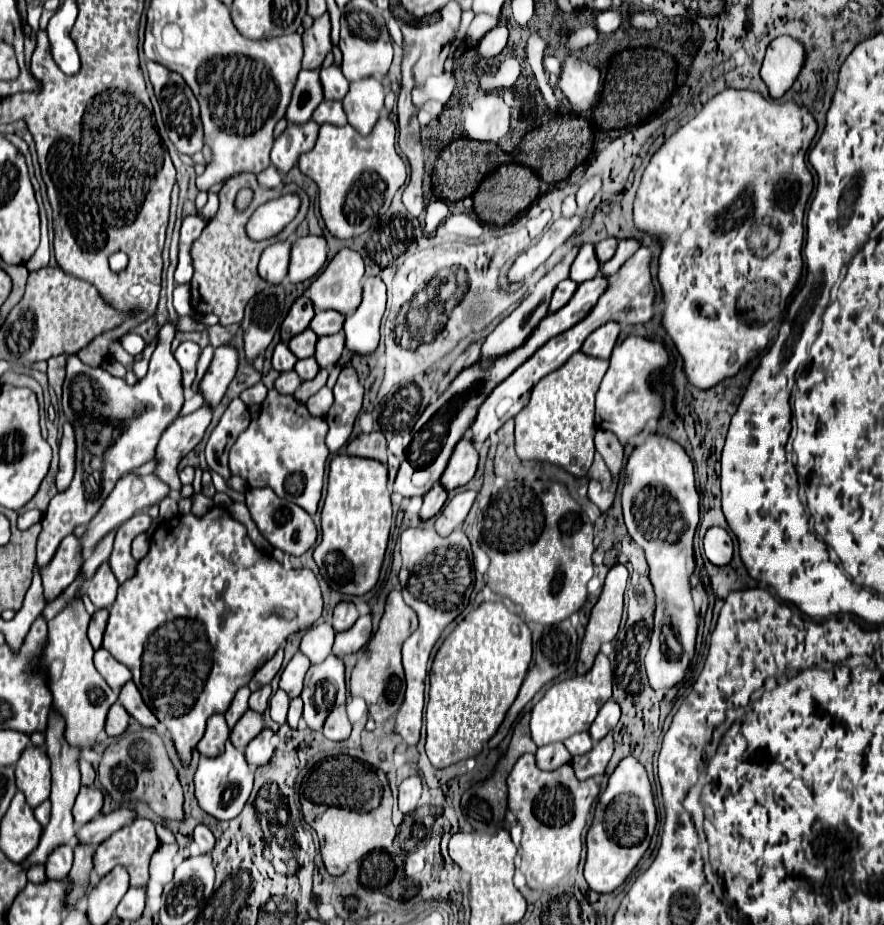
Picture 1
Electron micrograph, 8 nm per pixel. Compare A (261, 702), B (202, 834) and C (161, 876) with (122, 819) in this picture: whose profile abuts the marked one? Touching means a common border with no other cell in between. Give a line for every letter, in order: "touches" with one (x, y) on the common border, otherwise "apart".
A: apart
B: apart
C: apart

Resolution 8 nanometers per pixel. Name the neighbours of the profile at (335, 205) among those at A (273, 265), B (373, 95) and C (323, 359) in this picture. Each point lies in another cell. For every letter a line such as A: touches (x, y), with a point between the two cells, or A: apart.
A: apart
B: touches (370, 131)
C: apart

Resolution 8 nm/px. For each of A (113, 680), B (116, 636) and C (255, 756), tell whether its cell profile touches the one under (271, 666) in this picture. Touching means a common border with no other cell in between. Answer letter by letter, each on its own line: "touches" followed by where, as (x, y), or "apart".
A: apart
B: touches (262, 665)
C: apart

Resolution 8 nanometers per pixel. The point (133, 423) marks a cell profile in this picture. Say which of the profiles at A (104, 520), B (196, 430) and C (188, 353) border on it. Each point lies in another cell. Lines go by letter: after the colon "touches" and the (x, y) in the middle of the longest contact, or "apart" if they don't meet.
A: touches (105, 498)
B: touches (160, 435)
C: touches (180, 369)

